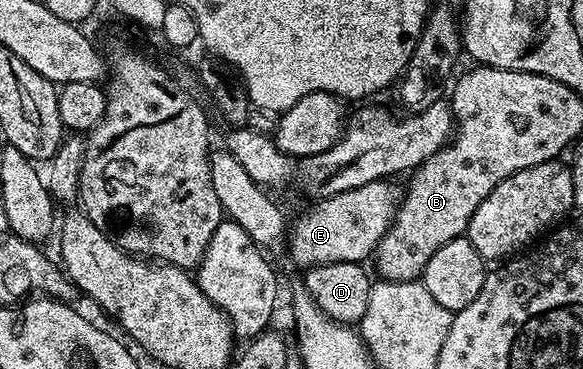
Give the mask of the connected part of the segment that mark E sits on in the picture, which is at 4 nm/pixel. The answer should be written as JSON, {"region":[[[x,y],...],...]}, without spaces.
{"region":[[[379,179],[378,181],[370,181],[370,185],[358,185],[358,189],[346,189],[346,193],[338,193],[334,197],[329,199],[321,199],[319,201],[313,202],[312,208],[309,211],[304,211],[296,219],[296,224],[291,224],[290,230],[286,235],[286,244],[288,243],[288,255],[293,259],[294,262],[300,266],[300,269],[307,269],[310,267],[317,267],[319,263],[359,263],[363,264],[365,262],[364,258],[371,256],[375,252],[376,246],[382,241],[382,237],[386,233],[386,229],[392,224],[392,218],[396,216],[396,209],[398,206],[398,191],[396,195],[395,182],[385,181]]]}

